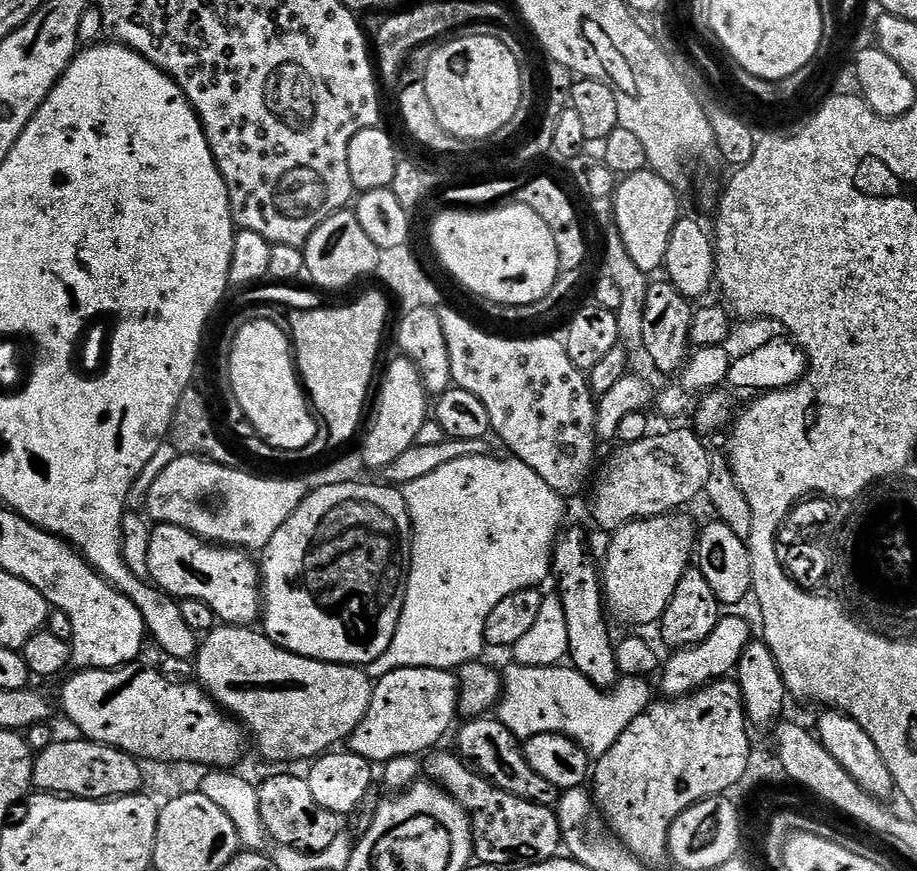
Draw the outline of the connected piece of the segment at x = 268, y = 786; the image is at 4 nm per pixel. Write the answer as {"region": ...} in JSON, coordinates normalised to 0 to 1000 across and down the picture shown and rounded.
{"region":[[[330,890],[297,891],[293,896],[282,897],[279,910],[281,935],[298,970],[323,974],[327,978],[350,978],[373,958],[372,938],[351,925],[334,921],[334,896]]]}

